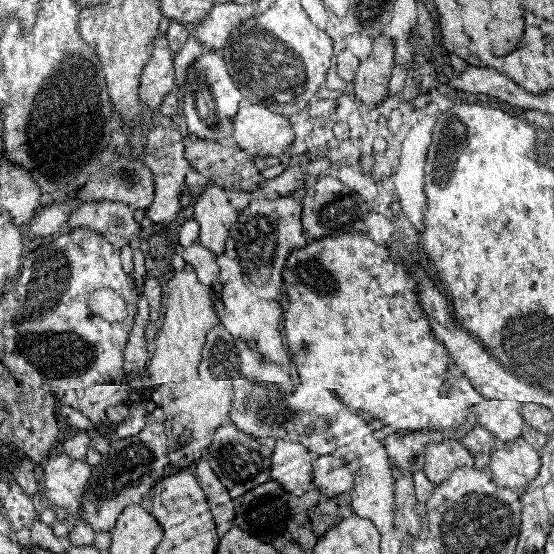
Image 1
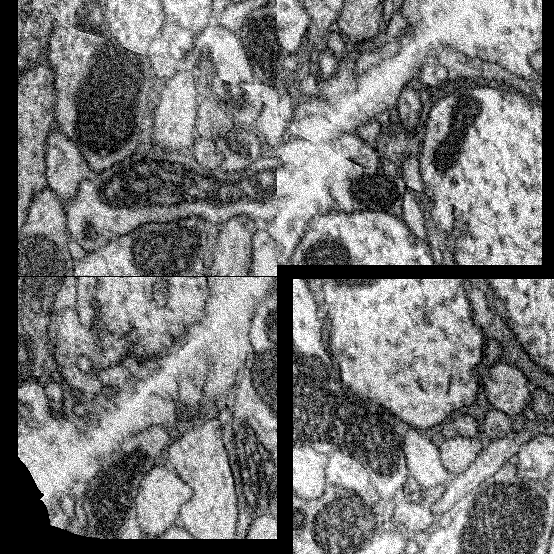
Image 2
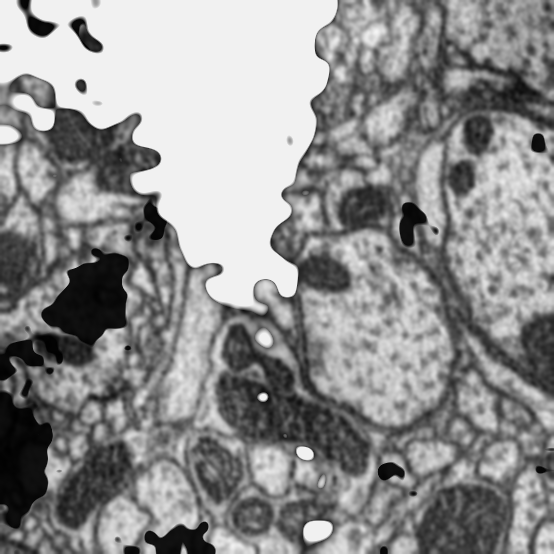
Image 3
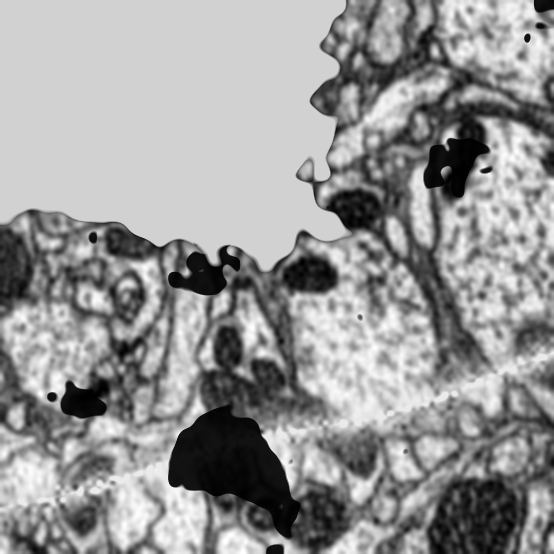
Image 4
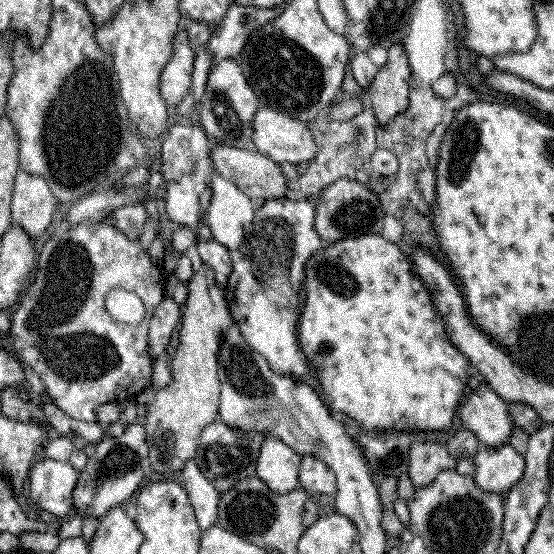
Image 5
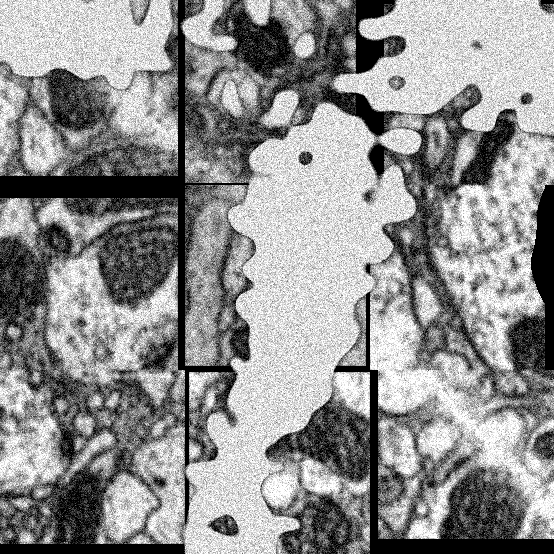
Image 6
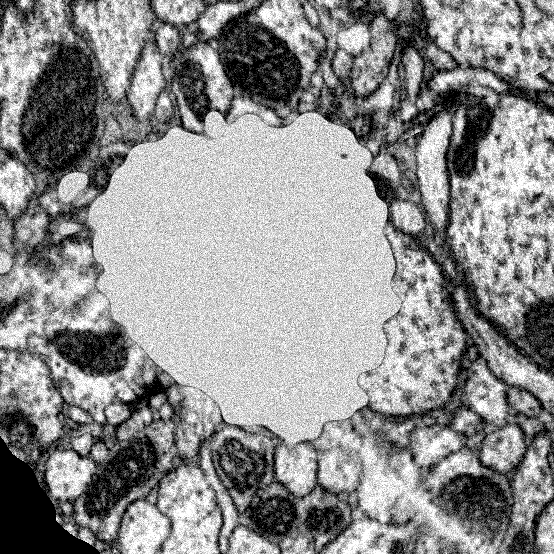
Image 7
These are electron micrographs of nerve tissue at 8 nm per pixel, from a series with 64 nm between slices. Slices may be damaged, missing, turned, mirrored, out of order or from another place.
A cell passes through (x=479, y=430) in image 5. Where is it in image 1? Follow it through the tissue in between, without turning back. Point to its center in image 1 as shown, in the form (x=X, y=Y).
(x=499, y=410)

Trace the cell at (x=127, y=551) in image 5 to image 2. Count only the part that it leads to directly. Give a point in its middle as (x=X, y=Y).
(x=159, y=501)

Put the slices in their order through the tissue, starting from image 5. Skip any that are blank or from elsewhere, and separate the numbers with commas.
5, 1, 7, 3, 4, 2, 6

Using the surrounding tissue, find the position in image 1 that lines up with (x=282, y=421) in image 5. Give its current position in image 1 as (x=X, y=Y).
(x=299, y=421)

